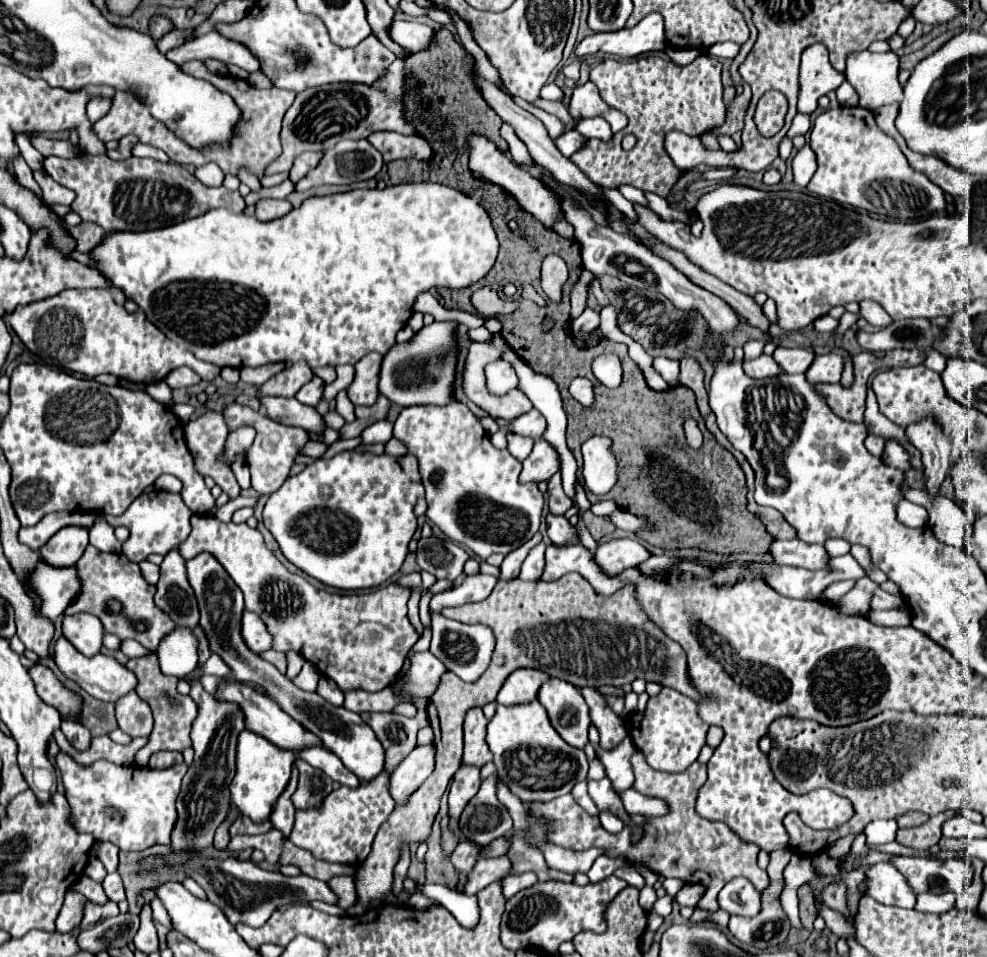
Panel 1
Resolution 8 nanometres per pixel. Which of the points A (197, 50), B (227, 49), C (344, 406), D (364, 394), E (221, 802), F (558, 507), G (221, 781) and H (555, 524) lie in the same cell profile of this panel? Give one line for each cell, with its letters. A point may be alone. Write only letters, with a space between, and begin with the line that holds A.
A B
C
D
E G
F
H

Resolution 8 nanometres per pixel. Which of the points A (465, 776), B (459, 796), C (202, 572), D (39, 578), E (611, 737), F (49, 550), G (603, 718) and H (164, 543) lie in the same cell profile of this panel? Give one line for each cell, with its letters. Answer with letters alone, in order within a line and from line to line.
A B
C
D
E G
F
H

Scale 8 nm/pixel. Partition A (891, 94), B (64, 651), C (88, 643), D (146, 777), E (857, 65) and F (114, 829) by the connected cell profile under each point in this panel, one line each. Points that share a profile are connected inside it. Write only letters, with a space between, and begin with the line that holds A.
A E
B
C
D F

